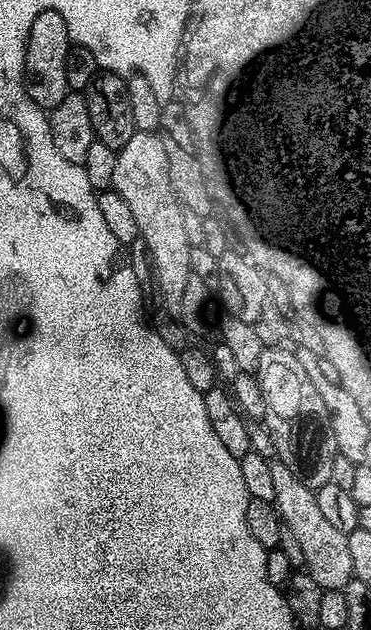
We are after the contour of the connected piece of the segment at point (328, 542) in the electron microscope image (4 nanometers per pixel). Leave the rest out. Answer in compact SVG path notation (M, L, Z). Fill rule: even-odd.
M279 460L269 461L271 479L274 480L275 510L283 523L283 529L296 541L300 554L304 557L303 569L318 584L326 590L343 590L349 582L353 581L352 565L350 564L350 544L348 535L338 532L325 520L322 511L318 509L316 491L311 490L300 479L295 470L291 470L285 462Z

